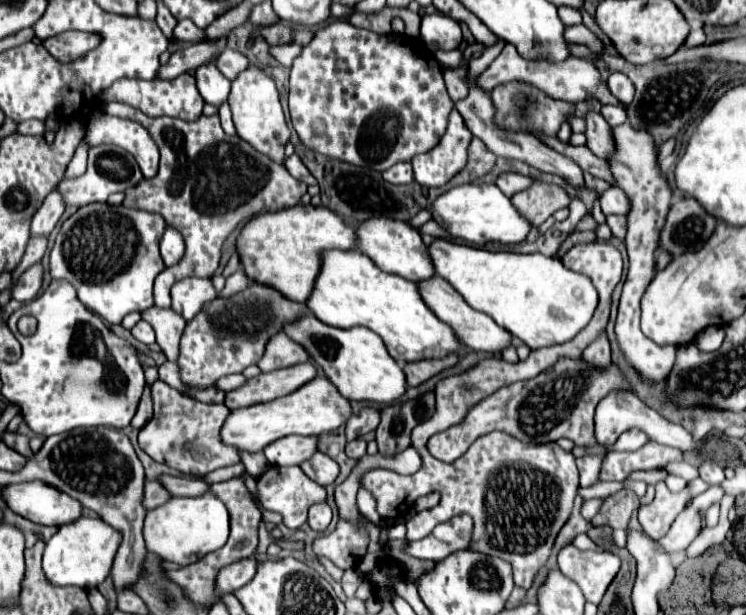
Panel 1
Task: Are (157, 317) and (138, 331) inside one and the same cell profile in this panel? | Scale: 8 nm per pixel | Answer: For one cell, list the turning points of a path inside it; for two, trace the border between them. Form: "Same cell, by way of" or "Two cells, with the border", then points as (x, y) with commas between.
Two cells, with the border (142, 319), (145, 320), (145, 322), (148, 322), (155, 331), (155, 346)

